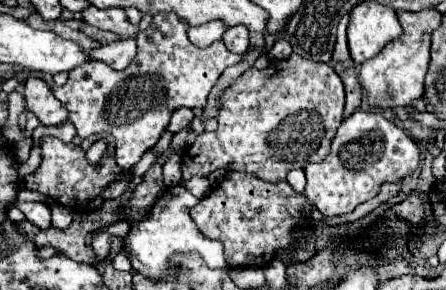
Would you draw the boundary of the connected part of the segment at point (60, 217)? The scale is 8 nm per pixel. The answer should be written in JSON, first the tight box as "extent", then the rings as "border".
{"extent":[50,203,72,229],"border":[[[54,203],[50,209],[52,209],[52,225],[54,225],[54,227],[66,229],[66,227],[72,223],[72,211],[70,211],[68,207]]]}

